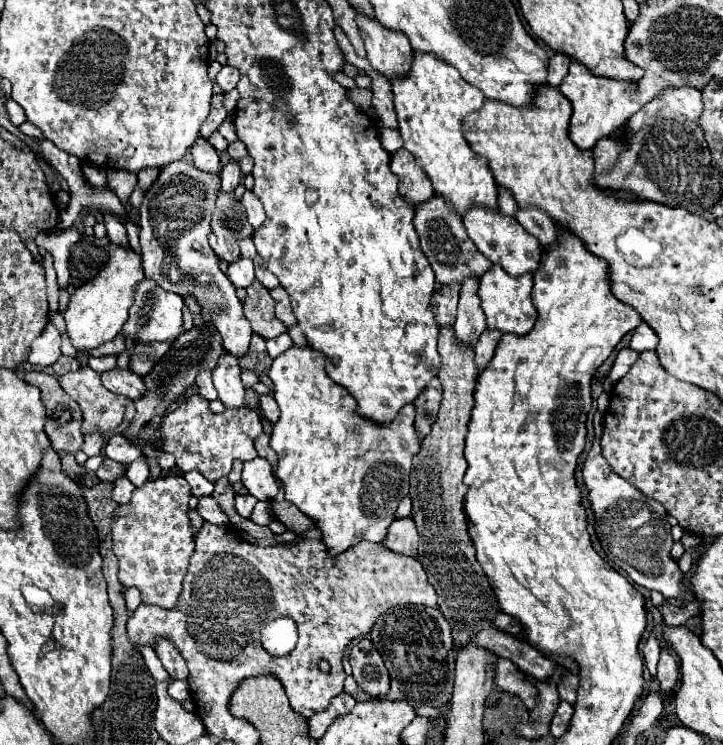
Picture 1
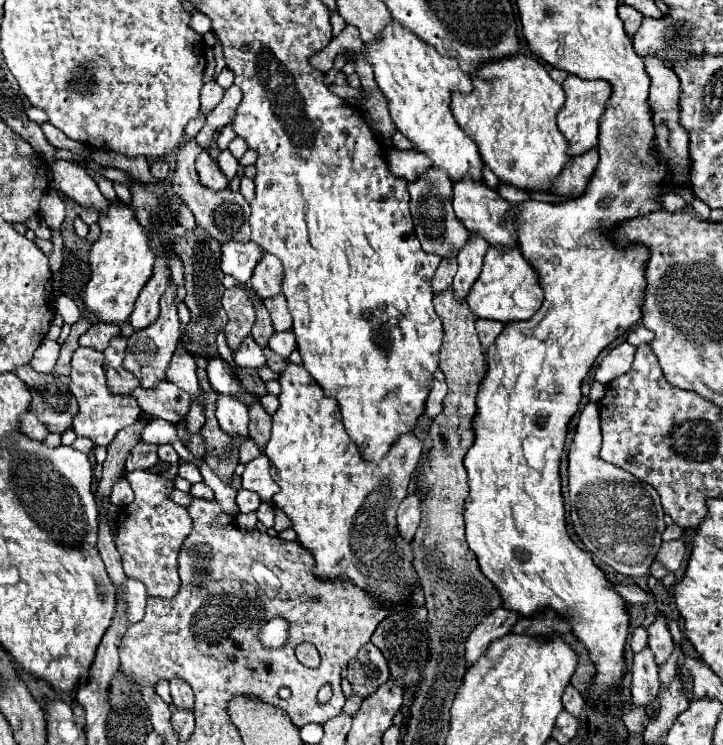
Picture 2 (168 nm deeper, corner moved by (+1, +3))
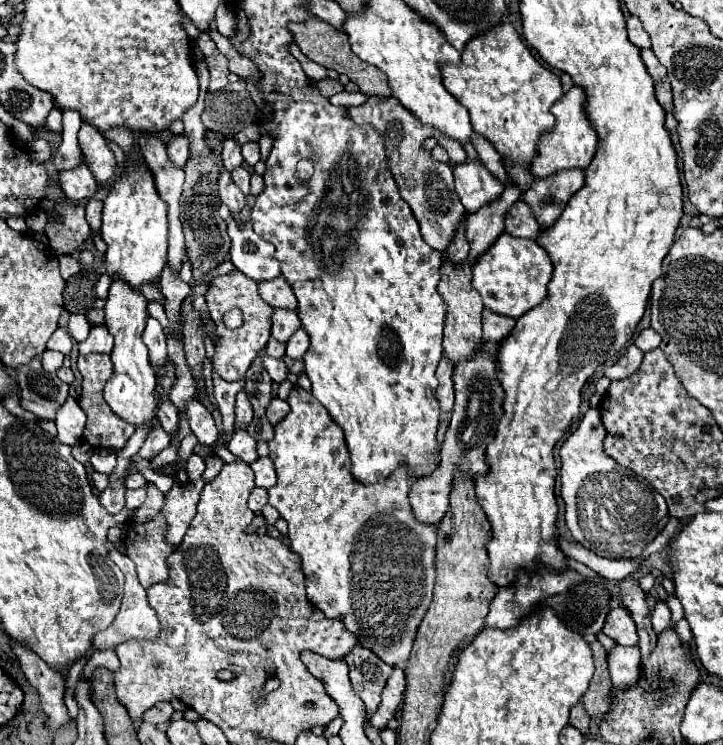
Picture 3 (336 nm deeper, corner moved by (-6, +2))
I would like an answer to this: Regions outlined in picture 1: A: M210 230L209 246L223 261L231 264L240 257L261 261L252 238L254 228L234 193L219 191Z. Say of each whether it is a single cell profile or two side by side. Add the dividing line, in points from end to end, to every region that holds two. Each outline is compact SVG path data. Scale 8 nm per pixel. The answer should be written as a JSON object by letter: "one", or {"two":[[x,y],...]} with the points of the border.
{"A":{"two":[[251,236],[242,237],[237,242],[241,256]]}}

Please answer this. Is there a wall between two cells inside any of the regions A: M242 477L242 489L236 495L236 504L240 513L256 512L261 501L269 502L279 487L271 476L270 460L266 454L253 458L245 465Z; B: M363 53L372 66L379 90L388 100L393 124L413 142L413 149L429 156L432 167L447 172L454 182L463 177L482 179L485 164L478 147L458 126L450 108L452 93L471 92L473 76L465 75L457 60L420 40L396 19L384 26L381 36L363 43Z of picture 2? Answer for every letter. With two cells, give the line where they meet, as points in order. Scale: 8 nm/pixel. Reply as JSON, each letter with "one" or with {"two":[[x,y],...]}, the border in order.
{"A":{"two":[[242,489],[251,489],[256,493],[260,501]]},"B":"one"}

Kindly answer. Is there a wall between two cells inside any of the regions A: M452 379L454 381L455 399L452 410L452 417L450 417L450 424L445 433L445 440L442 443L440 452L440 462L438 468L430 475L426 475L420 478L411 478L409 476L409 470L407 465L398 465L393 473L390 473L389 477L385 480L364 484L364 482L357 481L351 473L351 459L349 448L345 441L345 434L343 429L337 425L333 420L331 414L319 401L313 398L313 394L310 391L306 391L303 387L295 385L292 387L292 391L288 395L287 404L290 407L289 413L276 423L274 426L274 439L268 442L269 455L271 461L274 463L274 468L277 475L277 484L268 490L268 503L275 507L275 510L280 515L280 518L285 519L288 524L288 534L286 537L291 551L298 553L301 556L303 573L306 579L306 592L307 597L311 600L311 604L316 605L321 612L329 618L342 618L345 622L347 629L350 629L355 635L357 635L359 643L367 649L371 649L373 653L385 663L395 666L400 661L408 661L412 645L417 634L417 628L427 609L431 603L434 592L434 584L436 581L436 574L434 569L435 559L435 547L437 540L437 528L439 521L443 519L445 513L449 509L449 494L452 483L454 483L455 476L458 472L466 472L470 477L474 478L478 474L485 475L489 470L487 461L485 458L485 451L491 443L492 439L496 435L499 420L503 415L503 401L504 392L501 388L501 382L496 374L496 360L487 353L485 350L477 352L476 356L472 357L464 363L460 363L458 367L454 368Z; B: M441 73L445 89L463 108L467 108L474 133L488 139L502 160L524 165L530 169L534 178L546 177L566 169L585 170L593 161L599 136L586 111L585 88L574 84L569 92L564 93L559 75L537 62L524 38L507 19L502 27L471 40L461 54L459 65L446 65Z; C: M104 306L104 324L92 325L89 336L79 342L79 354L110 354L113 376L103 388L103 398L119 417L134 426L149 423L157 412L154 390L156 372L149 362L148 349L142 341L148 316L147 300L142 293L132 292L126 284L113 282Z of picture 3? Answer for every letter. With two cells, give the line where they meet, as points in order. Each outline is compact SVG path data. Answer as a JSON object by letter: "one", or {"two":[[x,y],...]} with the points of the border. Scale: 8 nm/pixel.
{"A":{"two":[[413,479],[407,495],[412,516],[419,523],[437,525]]},"B":{"two":[[564,93],[550,109],[554,116],[554,125],[538,141],[537,154],[530,168]]},"C":{"two":[[103,324],[113,337],[113,346],[110,353]]}}

